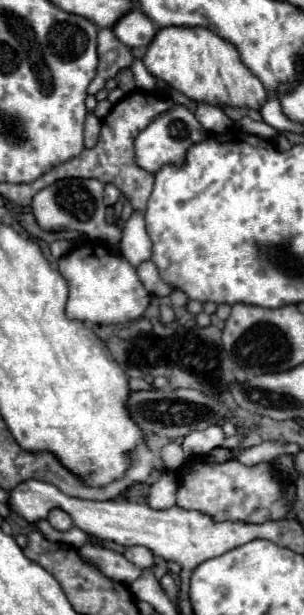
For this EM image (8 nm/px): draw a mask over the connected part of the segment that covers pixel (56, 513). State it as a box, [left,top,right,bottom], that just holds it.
[47,508,73,530]

